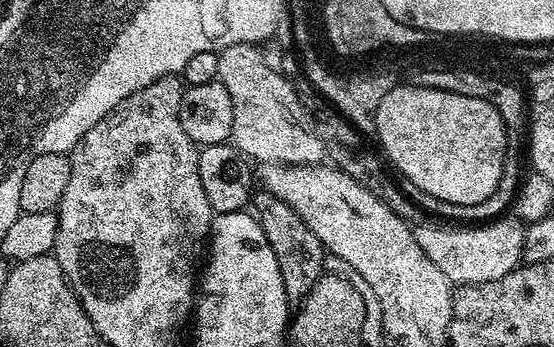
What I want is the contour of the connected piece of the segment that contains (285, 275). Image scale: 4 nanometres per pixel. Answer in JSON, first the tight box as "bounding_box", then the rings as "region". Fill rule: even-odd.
{"bounding_box":[252,192,326,309],"region":[[[255,192],[252,197],[252,207],[266,235],[267,243],[273,248],[274,257],[278,262],[278,271],[282,276],[282,285],[286,290],[288,306],[292,309],[299,308],[305,296],[313,289],[314,283],[323,276],[326,250],[314,235],[314,231],[302,222],[301,216],[272,193]]]}

